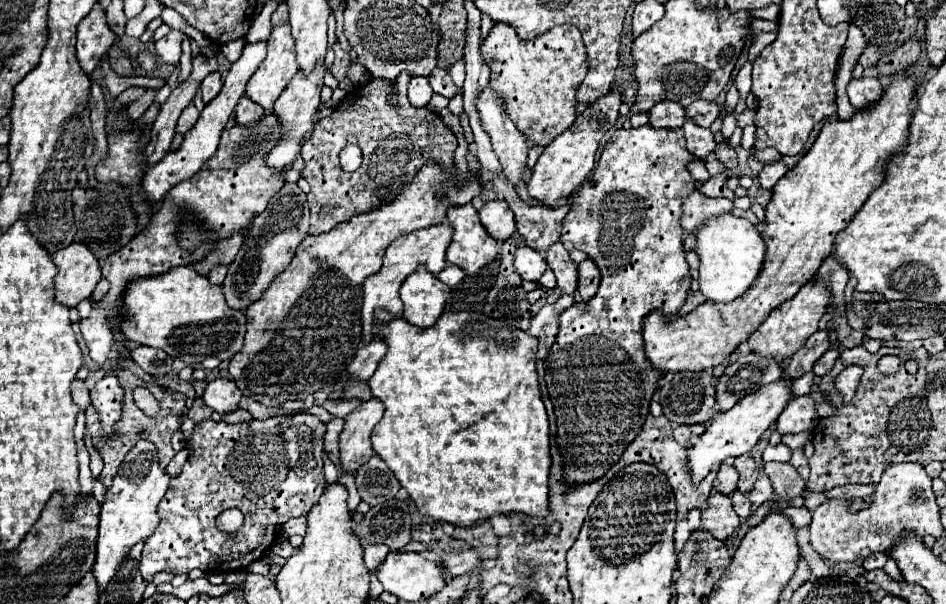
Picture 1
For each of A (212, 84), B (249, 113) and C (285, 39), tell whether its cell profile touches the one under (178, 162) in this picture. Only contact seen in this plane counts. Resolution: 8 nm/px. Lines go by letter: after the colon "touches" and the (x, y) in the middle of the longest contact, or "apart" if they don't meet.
A: touches (218, 92)
B: touches (236, 104)
C: touches (257, 67)

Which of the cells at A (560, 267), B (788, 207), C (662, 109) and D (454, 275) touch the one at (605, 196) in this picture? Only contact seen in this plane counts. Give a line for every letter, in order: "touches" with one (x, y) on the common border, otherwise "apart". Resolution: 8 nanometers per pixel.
A: touches (564, 246)
B: touches (642, 334)
C: touches (663, 127)
D: apart

